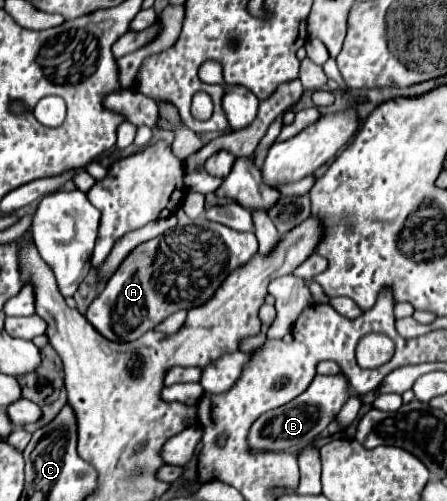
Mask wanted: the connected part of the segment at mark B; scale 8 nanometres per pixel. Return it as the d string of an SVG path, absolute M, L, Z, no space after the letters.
M340 372L334 376L322 376L318 374L308 390L294 398L294 402L284 404L282 408L264 412L250 428L248 432L248 444L254 450L270 450L270 452L280 452L280 450L296 450L304 448L308 442L312 442L340 412L344 402L350 398L350 382L348 378Z

